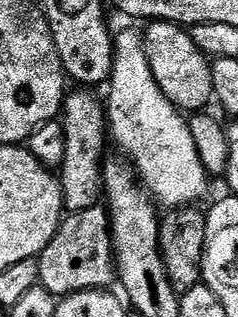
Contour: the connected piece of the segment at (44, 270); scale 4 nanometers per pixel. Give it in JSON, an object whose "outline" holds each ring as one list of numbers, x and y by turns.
{"outline":[[97,204,76,213,69,213,56,229,55,236,40,253,39,285,57,296,77,294,83,290,102,290,111,287,117,277,112,253,112,224,107,209]]}

